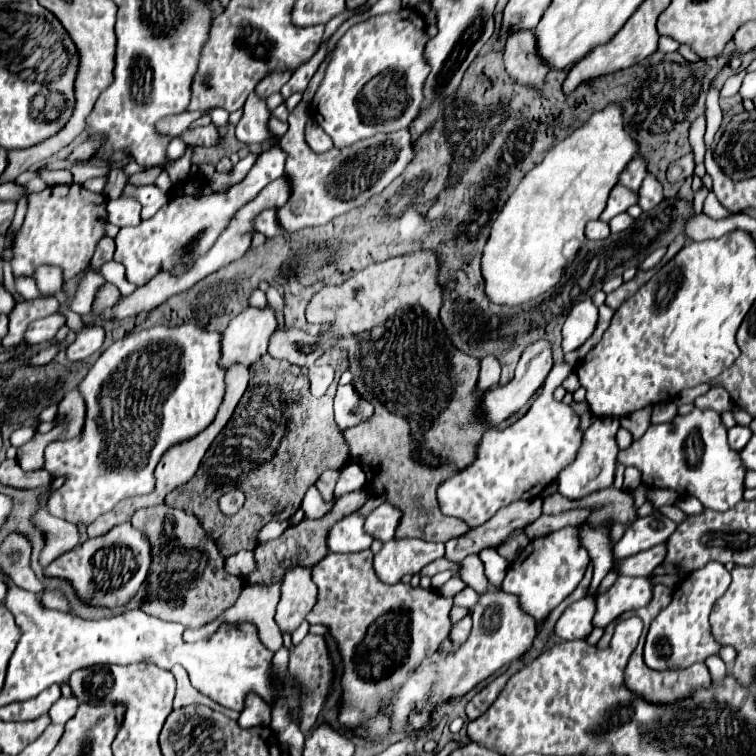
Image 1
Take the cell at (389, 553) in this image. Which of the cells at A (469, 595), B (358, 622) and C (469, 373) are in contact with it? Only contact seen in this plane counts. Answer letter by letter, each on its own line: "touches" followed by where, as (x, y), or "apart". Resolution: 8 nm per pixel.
A: apart
B: touches (380, 578)
C: touches (420, 539)

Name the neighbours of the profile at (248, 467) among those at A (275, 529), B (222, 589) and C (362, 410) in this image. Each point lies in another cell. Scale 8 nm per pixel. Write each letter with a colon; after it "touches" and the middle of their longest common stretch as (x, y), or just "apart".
A: touches (267, 523)
B: touches (201, 526)
C: touches (333, 416)

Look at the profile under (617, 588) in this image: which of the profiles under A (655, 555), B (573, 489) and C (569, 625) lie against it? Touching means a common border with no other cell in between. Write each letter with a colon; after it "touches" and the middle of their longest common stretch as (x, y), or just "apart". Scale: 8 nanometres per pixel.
A: touches (633, 576)
B: apart
C: touches (593, 612)

